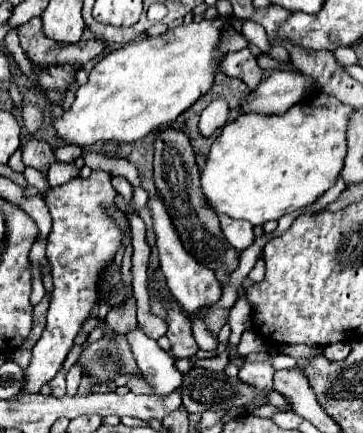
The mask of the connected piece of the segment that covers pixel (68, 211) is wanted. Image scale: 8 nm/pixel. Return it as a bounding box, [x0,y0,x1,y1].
[24,171,124,393]

